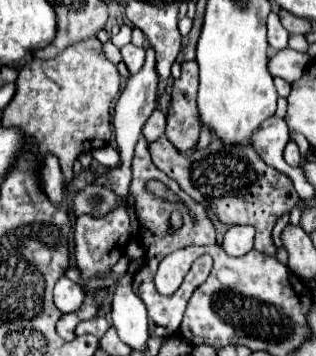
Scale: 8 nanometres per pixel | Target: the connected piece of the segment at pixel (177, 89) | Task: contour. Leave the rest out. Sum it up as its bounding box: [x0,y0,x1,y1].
[165,62,201,152]

